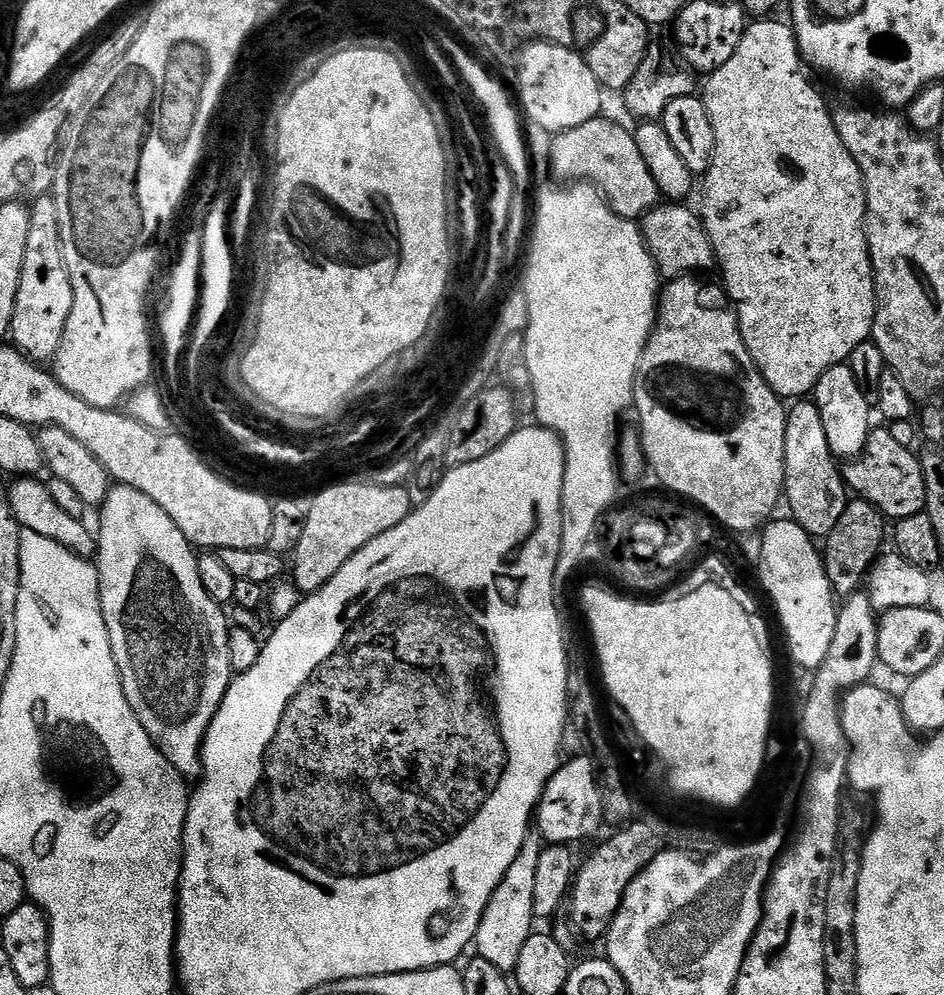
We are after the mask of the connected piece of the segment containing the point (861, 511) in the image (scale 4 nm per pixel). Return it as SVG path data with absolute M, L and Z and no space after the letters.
M859 498L849 499L846 510L842 510L842 518L838 518L838 526L830 530L822 544L825 574L837 597L847 598L861 591L868 572L885 547L884 524L886 525L885 517L881 516L873 504Z

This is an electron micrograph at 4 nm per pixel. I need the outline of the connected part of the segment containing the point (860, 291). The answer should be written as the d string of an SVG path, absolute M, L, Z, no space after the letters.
M760 18L753 26L745 27L744 37L730 62L718 71L711 73L702 84L702 99L714 126L714 154L712 164L703 177L704 212L702 219L706 234L718 261L719 271L724 271L723 283L729 301L734 305L736 322L744 333L744 345L752 360L758 366L762 378L776 391L777 396L804 398L815 393L816 382L833 364L842 364L858 346L871 337L874 315L874 281L872 278L872 259L866 251L864 238L864 179L857 172L854 158L840 143L840 136L834 131L831 115L824 116L824 100L816 93L816 88L808 84L809 73L802 67L800 46L794 42L794 32L777 18Z

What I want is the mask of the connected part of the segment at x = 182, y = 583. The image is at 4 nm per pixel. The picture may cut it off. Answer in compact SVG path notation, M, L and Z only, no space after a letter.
M116 484L109 487L108 499L104 501L99 512L98 557L100 556L100 560L98 559L98 571L100 573L100 605L106 622L106 630L110 634L110 650L114 654L114 662L118 666L120 685L126 694L126 702L130 702L130 710L134 710L142 730L146 730L146 734L150 736L156 747L159 748L160 753L166 757L168 763L176 769L177 773L184 778L192 775L195 777L202 768L204 735L208 733L208 727L212 725L212 719L216 717L216 712L224 700L224 695L228 693L228 686L234 679L234 673L230 666L230 646L228 645L230 623L228 624L227 618L224 617L225 609L216 604L210 598L210 594L206 594L206 590L202 586L202 578L198 574L200 562L197 549L184 537L182 530L178 530L178 526L174 526L170 514L166 514L166 510L162 510L162 506L158 506L158 502L154 502L154 498L150 498L125 484Z

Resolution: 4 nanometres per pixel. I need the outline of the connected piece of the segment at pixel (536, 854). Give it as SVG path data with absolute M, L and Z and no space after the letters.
M529 838L524 841L522 850L518 850L518 858L514 858L510 870L506 870L506 878L498 882L498 890L494 890L478 922L474 941L475 955L505 974L515 973L518 954L522 954L522 946L526 946L528 937L534 932L534 878L541 851L539 839Z

